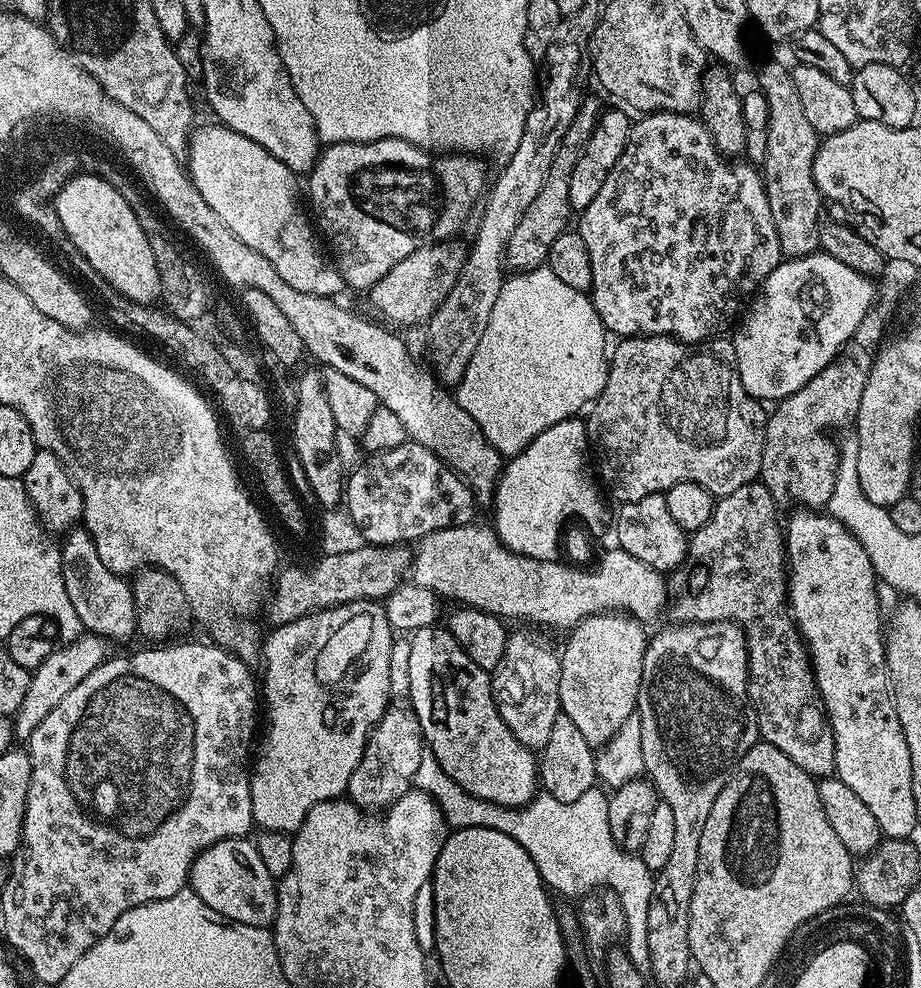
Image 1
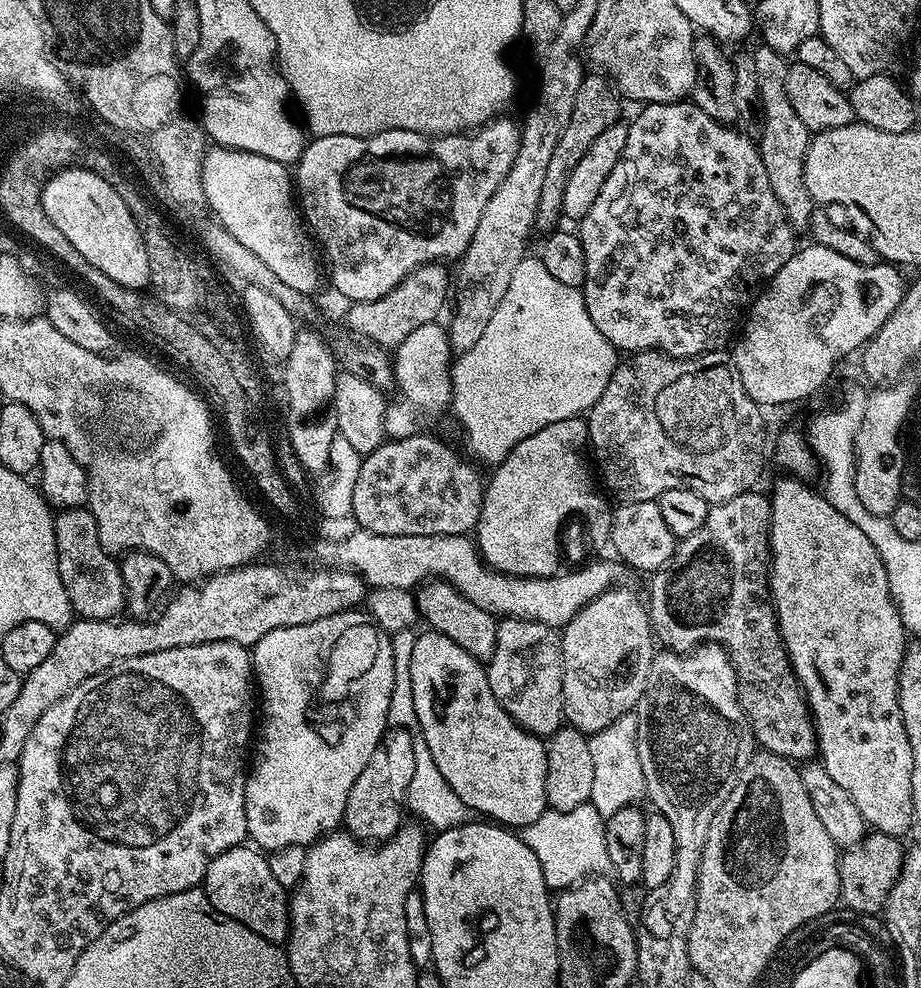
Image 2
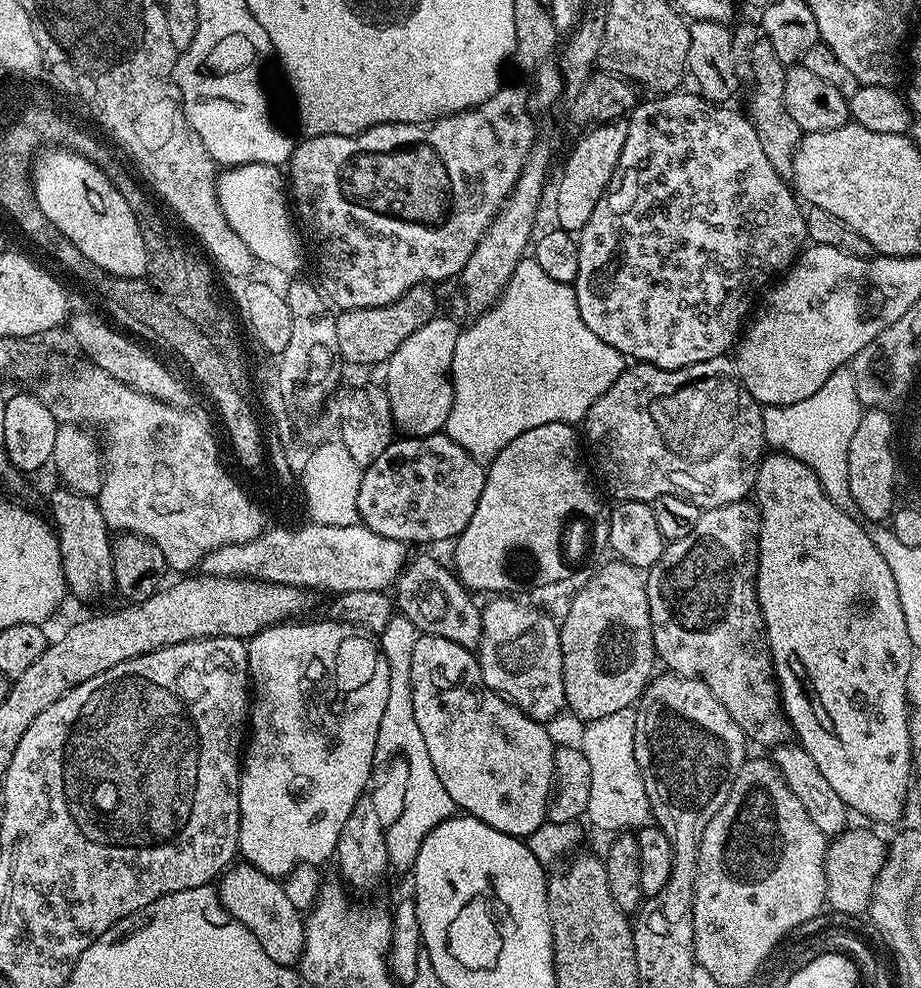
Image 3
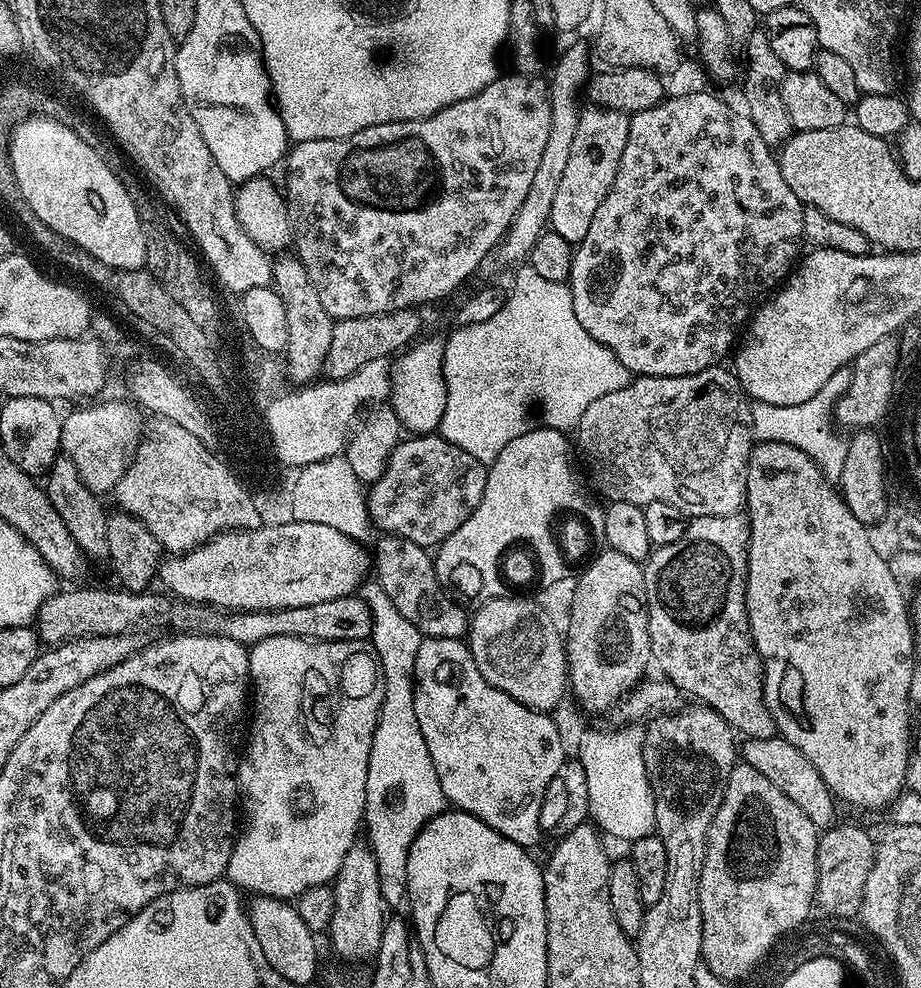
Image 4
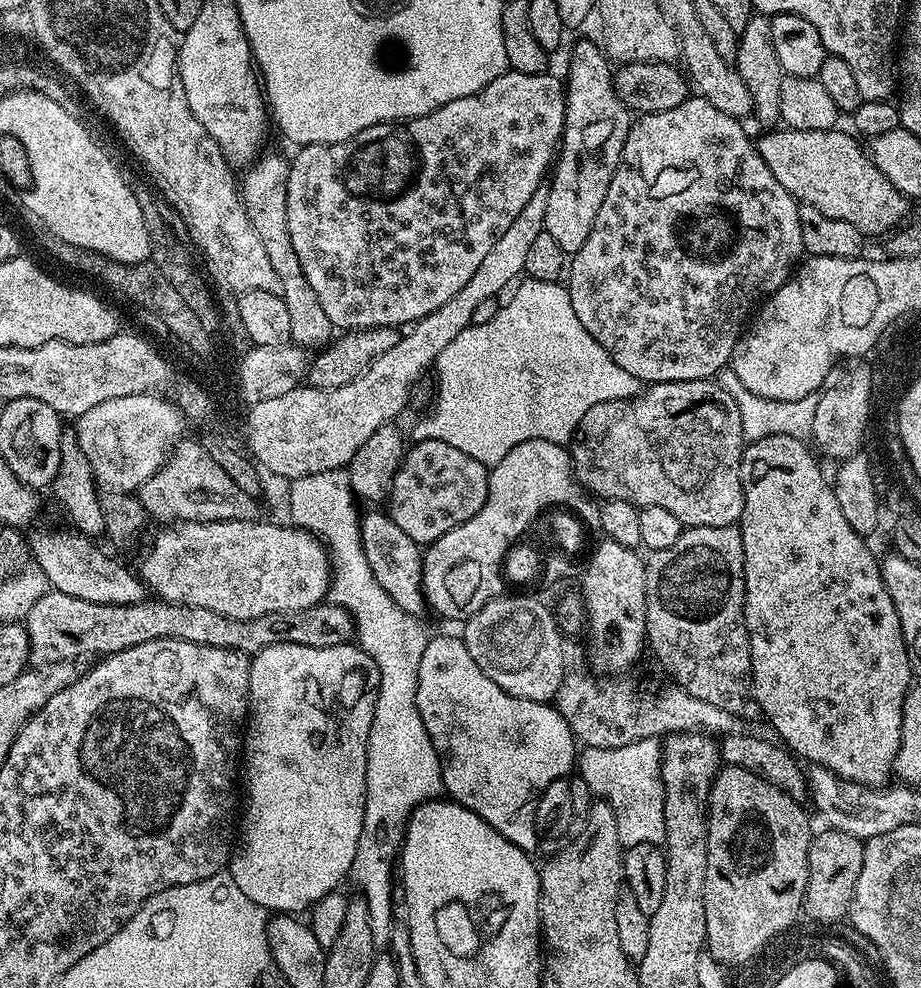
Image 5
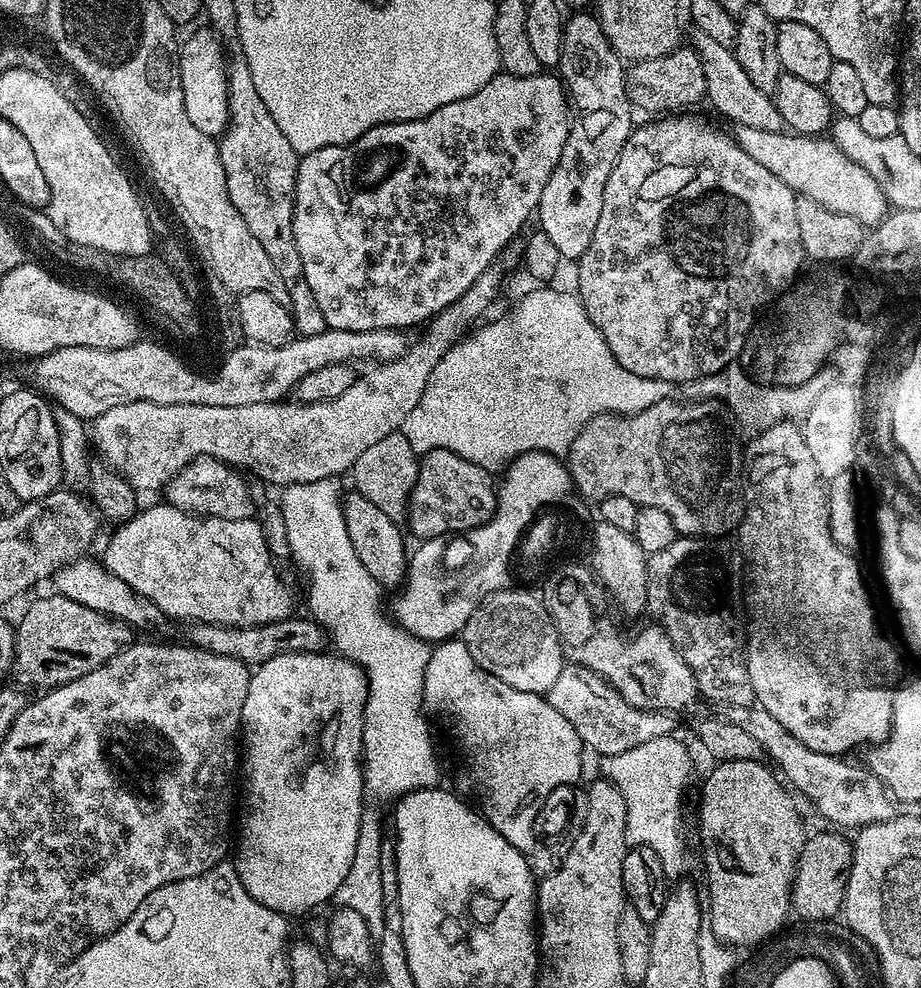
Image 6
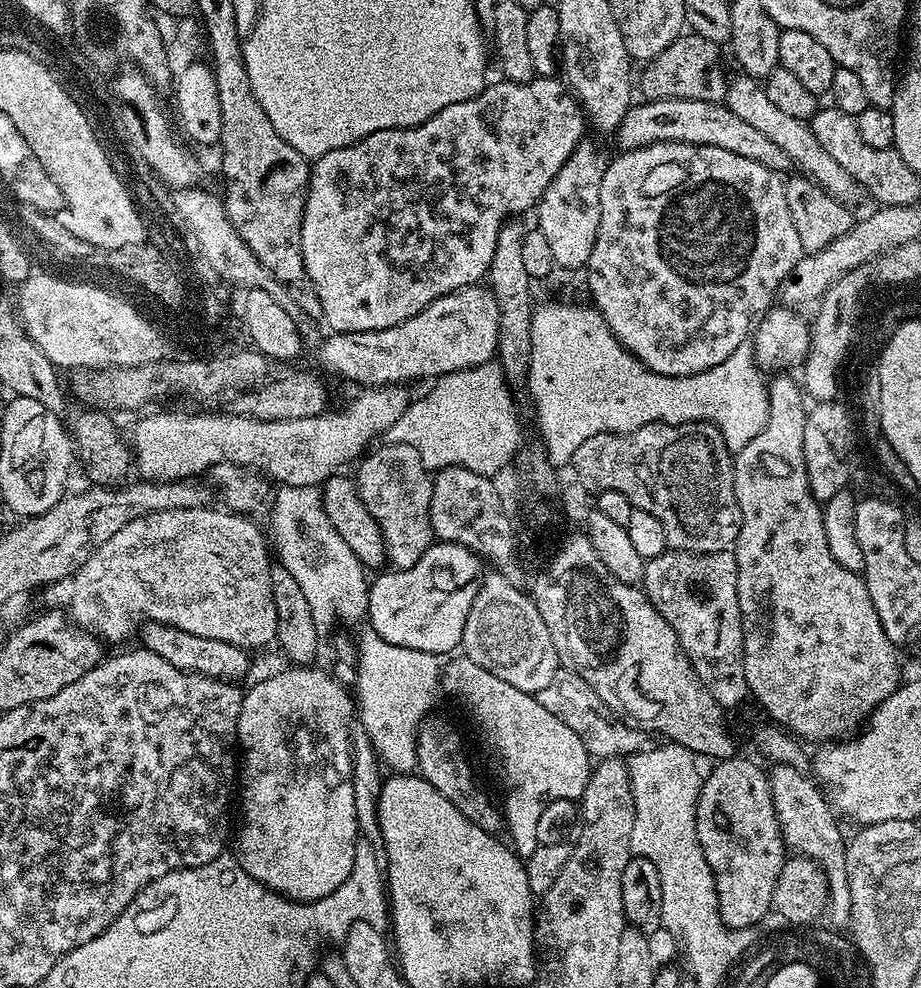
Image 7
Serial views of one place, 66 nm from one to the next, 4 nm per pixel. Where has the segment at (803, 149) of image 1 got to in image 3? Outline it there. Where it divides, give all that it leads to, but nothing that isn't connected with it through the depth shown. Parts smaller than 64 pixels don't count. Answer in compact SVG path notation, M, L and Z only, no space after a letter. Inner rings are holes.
M760 38L757 45L754 46L753 68L754 80L750 85L752 97L748 100L749 109L747 108L747 111L750 113L754 130L758 130L758 142L762 145L762 151L766 153L766 158L770 158L770 166L774 166L774 170L778 170L780 176L787 177L792 171L794 154L800 145L802 133L798 122L794 122L794 118L790 118L790 110L786 110L786 66L778 58L778 54L774 54L774 46L770 46L768 40Z

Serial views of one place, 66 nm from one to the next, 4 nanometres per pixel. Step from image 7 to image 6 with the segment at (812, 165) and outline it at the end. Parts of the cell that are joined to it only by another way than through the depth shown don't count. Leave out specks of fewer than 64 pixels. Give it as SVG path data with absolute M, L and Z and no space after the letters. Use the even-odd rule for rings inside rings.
M695 27L691 29L690 34L692 35L691 47L695 48L698 58L702 62L702 74L706 74L707 103L712 103L726 119L732 120L733 125L754 126L758 130L774 130L775 132L785 131L784 119L782 114L778 114L771 95L758 90L758 86L754 86L754 82L750 82L746 70L742 70L742 66L738 66L735 51L722 46L722 42L710 38L710 34Z

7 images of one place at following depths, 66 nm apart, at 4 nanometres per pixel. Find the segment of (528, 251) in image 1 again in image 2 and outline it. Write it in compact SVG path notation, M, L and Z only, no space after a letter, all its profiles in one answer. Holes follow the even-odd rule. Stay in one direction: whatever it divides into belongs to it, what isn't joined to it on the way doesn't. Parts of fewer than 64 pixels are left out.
M585 75L582 86L578 86L578 98L574 98L574 110L570 110L570 120L566 122L566 130L558 138L558 146L554 146L554 155L546 169L546 178L542 182L542 198L538 198L538 213L562 213L562 194L566 194L566 178L570 178L570 170L578 166L582 154L590 150L594 138L602 134L610 126L614 126L621 119L621 97L615 87L603 75Z

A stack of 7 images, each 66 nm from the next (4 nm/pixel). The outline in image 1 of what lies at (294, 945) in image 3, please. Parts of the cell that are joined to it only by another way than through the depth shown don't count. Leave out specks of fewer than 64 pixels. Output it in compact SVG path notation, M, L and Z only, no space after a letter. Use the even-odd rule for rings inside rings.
M251 839L223 840L198 854L192 864L190 890L210 906L210 910L222 914L226 920L233 920L246 926L254 926L258 930L267 929L276 922L276 886L277 881L266 870L262 863L262 854L258 854L255 843Z

